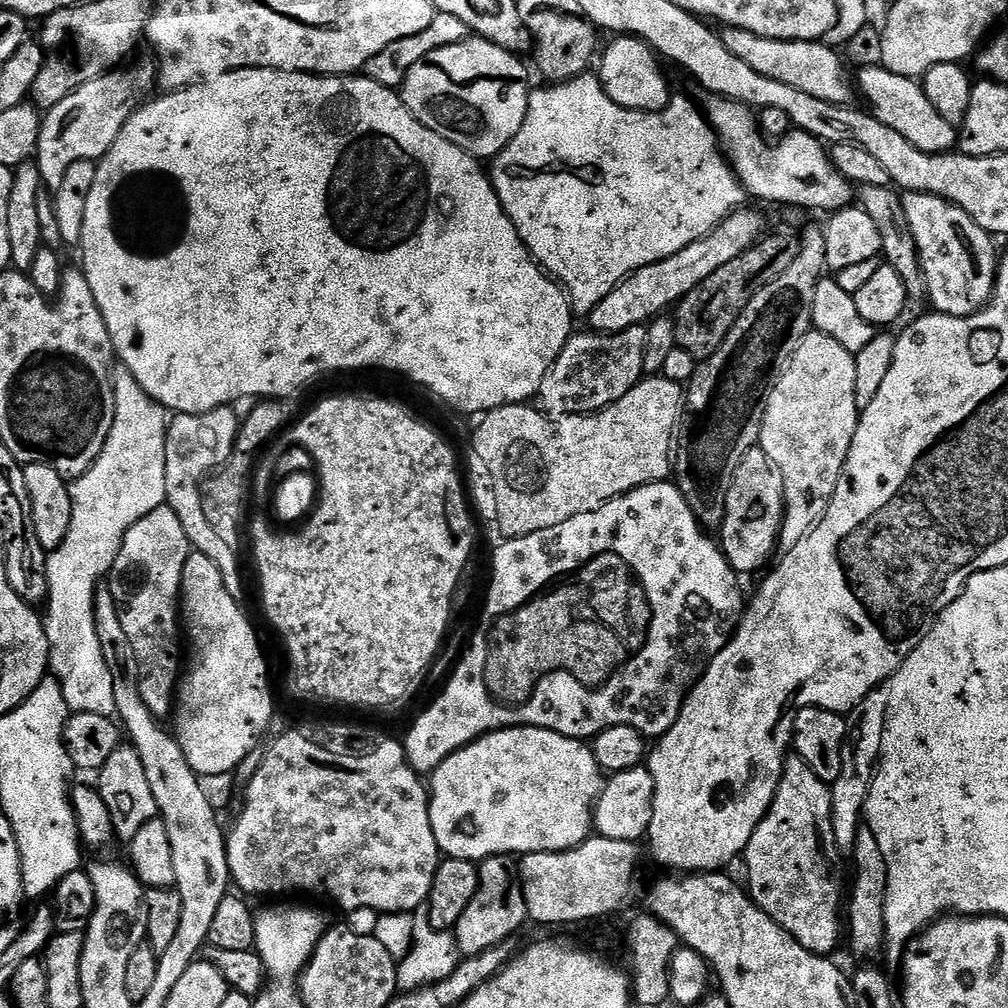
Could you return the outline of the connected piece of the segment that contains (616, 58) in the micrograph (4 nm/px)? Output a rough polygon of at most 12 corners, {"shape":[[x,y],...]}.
{"shape":[[620,34],[598,60],[618,106],[661,112],[670,99],[661,61]]}

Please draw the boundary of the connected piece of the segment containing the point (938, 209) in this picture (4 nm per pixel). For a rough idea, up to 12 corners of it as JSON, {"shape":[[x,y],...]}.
{"shape":[[904,192],[926,298],[973,316],[993,297],[993,237],[956,204]]}

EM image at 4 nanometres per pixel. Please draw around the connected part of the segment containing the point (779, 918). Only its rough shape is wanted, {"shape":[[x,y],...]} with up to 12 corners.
{"shape":[[795,754],[742,853],[806,950],[842,940],[832,789]]}

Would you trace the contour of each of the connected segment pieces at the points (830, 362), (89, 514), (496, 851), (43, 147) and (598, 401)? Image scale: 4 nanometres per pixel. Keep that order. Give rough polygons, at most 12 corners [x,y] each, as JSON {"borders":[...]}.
{"borders":[[[813,330],[768,395],[781,549],[823,518],[862,409],[856,357]],[[122,363],[114,426],[45,564],[48,667],[116,716],[94,594],[166,504],[169,413]],[[504,728],[431,773],[445,857],[565,852],[605,773],[585,741]],[[153,61],[78,86],[43,113],[45,189],[98,162],[145,103]],[[645,325],[577,331],[542,378],[549,417],[590,416],[645,379]]]}

